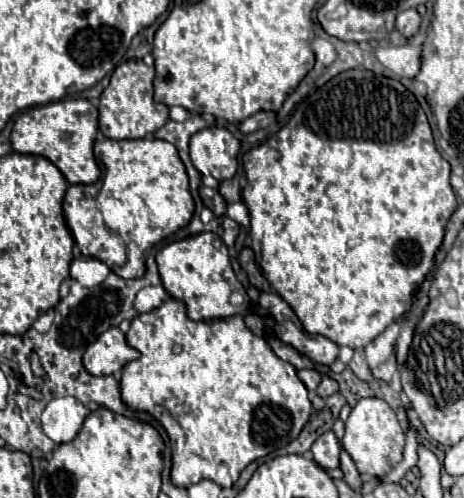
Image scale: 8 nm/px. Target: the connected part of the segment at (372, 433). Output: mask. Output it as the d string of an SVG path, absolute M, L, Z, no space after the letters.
M362 398L350 412L346 420L346 434L342 438L344 450L352 456L360 474L382 476L382 468L392 468L402 460L404 450L404 430L398 424L392 408L380 398Z

